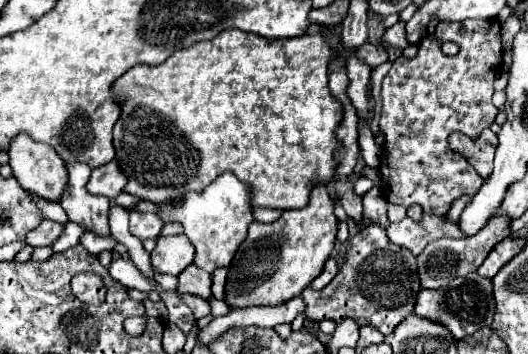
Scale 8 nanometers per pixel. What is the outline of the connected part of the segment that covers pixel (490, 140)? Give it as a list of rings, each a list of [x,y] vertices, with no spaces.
[[[484,130],[482,136],[474,142],[464,138],[464,134],[454,132],[450,136],[450,146],[452,150],[466,154],[466,158],[470,158],[470,164],[476,166],[476,172],[482,178],[488,178],[492,174],[492,160],[494,160],[494,152],[498,146],[498,136],[492,130]]]

